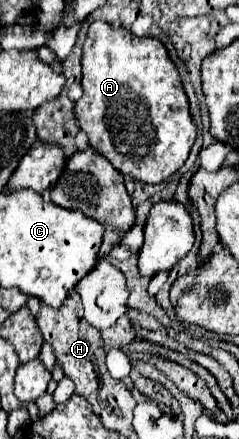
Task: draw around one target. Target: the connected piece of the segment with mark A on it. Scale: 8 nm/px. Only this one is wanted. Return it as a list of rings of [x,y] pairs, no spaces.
[[[102,20],[92,22],[82,48],[82,86],[84,96],[76,102],[80,128],[88,134],[90,146],[96,148],[96,152],[120,174],[130,174],[144,184],[160,184],[186,162],[196,140],[196,124],[190,116],[190,104],[180,74],[158,38],[138,38],[130,30],[112,28]]]

